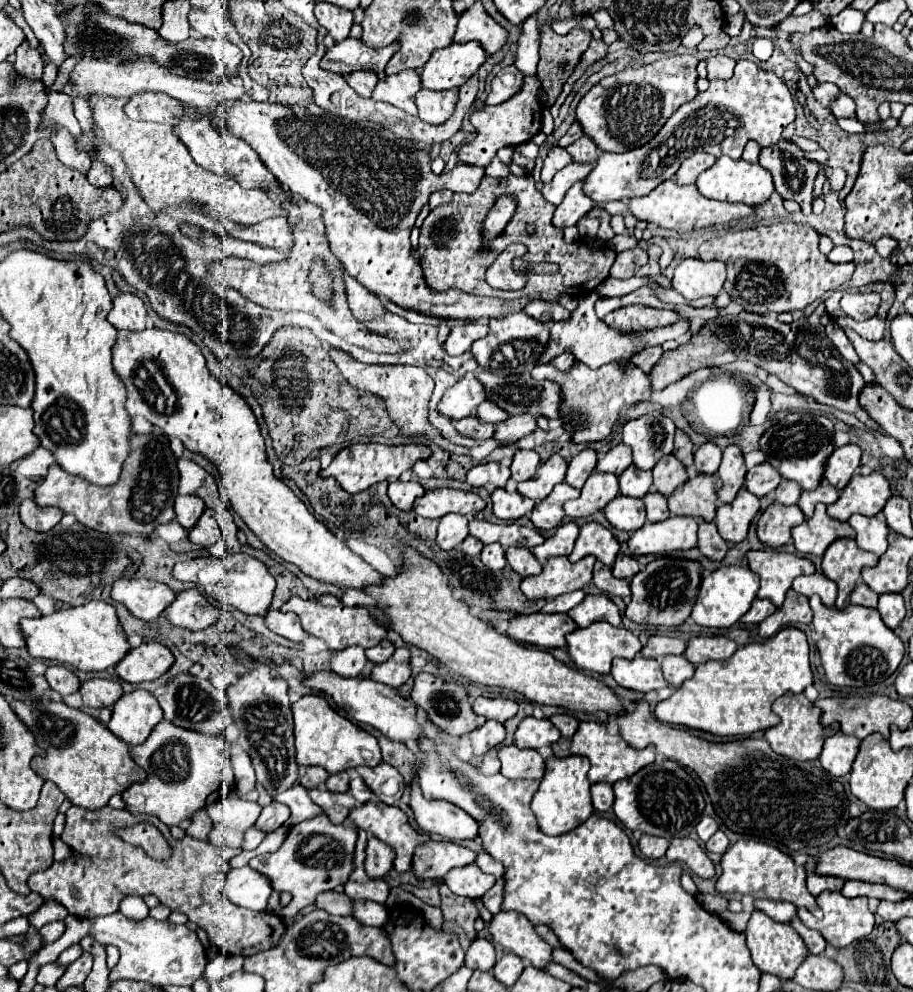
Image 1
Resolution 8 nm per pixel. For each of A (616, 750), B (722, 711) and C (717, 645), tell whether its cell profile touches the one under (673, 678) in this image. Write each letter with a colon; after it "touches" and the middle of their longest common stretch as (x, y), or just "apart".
A: apart
B: touches (686, 680)
C: touches (688, 661)

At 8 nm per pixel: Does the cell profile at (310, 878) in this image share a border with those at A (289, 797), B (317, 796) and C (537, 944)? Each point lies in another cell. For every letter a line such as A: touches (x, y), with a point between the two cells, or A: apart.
A: touches (304, 820)
B: touches (332, 822)
C: apart

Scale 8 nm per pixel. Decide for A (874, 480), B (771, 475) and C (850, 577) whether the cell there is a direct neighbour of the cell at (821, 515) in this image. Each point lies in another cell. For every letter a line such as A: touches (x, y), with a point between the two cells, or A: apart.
A: touches (833, 518)
B: apart
C: touches (835, 540)

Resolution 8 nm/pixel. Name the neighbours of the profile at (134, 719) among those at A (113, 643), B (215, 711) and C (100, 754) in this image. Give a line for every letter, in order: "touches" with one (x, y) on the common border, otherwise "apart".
A: apart
B: touches (160, 707)
C: touches (116, 735)

